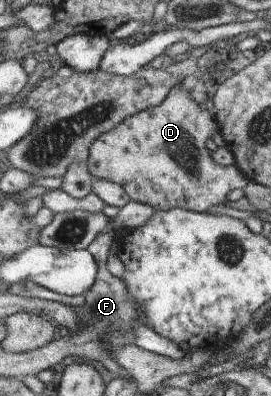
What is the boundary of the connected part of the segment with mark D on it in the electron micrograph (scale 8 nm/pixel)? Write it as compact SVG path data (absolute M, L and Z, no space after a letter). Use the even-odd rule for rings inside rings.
M178 83L161 105L127 118L120 126L101 135L90 147L88 170L95 178L119 183L134 201L149 203L157 211L183 208L205 212L219 203L235 206L231 205L228 195L233 190L245 189L249 179L236 165L222 166L212 158L209 139L217 130L219 127L215 114L195 103L189 90L179 87Z

